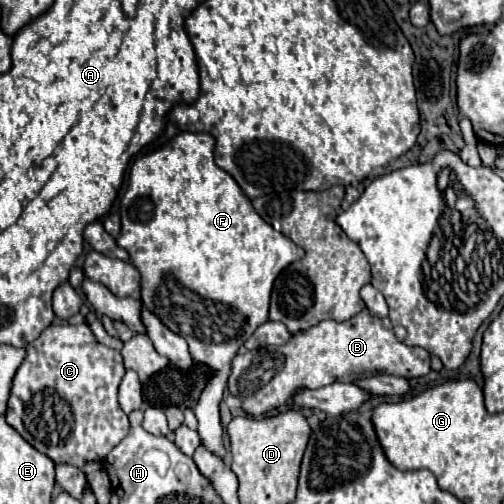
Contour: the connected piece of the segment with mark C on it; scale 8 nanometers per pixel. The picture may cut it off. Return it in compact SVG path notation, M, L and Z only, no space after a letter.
M52 323L40 337L26 345L26 357L18 367L6 409L6 421L12 425L34 449L48 455L54 463L68 463L84 467L88 461L104 461L106 455L128 435L128 415L118 403L118 385L124 377L124 365L118 351L100 345L86 323L68 325Z

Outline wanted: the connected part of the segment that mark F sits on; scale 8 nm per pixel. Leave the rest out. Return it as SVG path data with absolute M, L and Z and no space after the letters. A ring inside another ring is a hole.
M178 133L174 139L170 139L168 143L160 145L158 149L154 151L148 151L144 155L140 155L132 167L130 167L130 179L128 179L128 189L120 201L120 217L122 217L122 233L118 237L118 245L122 249L128 251L130 255L130 261L136 265L136 269L140 271L142 275L142 281L140 281L140 299L142 299L142 305L154 313L156 317L160 317L160 321L172 329L172 333L176 335L182 335L190 347L190 355L196 363L200 365L206 365L208 367L208 373L212 373L212 377L208 377L208 385L204 385L204 393L200 395L200 401L196 403L194 407L194 413L196 413L196 419L198 419L198 435L202 439L202 445L204 449L208 449L210 453L214 453L216 457L224 459L226 457L226 449L222 445L222 423L220 423L220 411L218 411L218 405L222 401L222 395L224 395L224 389L226 389L226 383L228 383L228 375L230 375L230 369L232 369L232 359L236 357L238 349L244 345L244 341L262 325L268 321L268 303L270 303L270 291L272 291L272 285L274 285L274 279L278 277L278 273L288 267L290 263L298 261L304 257L304 249L298 247L296 243L292 243L288 237L284 237L282 233L278 233L276 229L272 229L272 225L268 225L252 207L250 199L242 193L242 189L238 187L238 183L232 179L232 175L228 175L224 169L220 169L216 163L214 163L214 137L210 133Z

